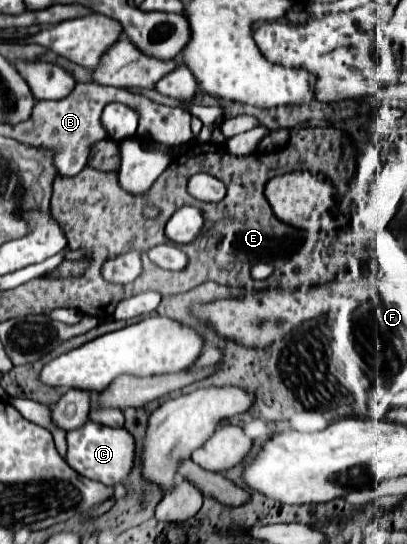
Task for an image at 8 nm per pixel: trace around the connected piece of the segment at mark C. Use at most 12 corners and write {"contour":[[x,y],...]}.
{"contour":[[95,422],[67,432],[67,464],[117,486],[133,468],[125,428]]}

